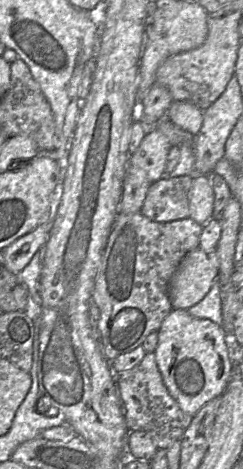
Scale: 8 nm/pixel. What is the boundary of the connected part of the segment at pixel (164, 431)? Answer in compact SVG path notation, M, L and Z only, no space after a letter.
M147 352L143 360L135 367L116 373L116 384L120 398L124 403L124 418L129 431L145 431L149 433L158 449L168 449L174 442L181 441L193 416L183 412L169 394L158 368L155 353Z

